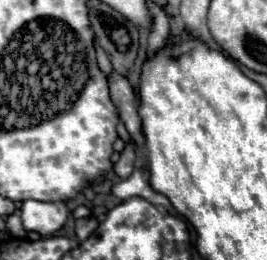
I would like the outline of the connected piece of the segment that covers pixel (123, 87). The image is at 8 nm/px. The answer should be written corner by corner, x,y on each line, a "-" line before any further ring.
112,70
112,74
108,74
108,84
110,84
110,98
114,102
114,106
118,108
120,120
126,124
126,130
130,132
132,140
144,148
144,136
142,136
142,128
140,128
140,116
136,112
136,104
134,104
134,90
128,82
126,76
118,74
116,70

